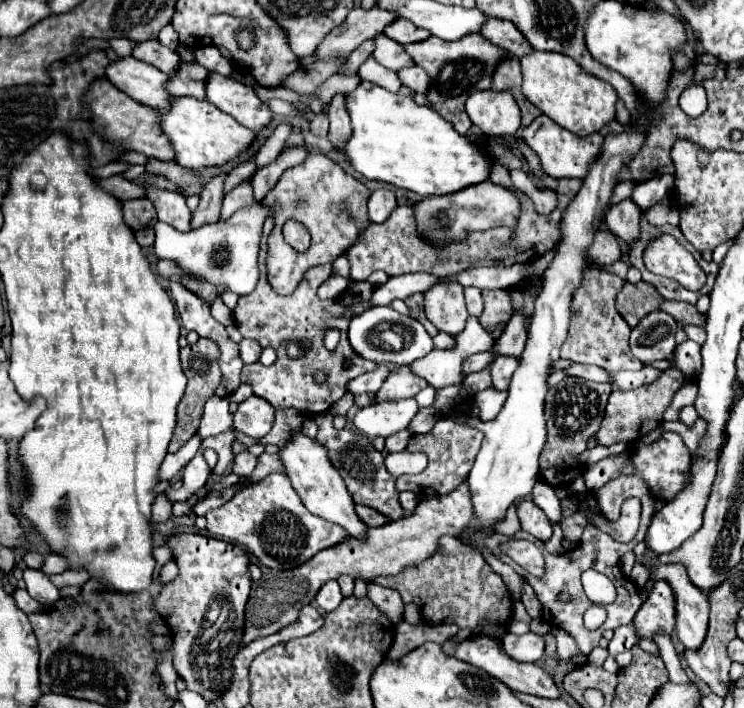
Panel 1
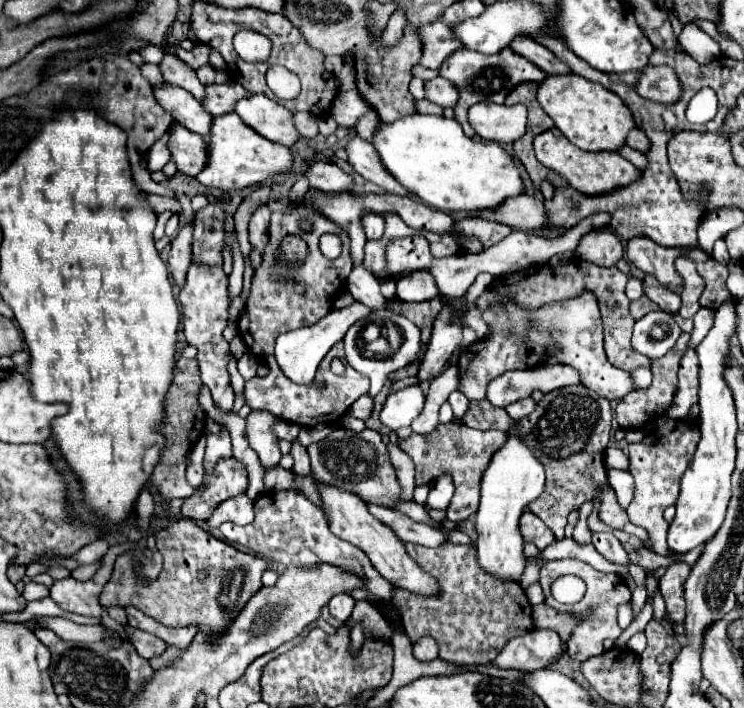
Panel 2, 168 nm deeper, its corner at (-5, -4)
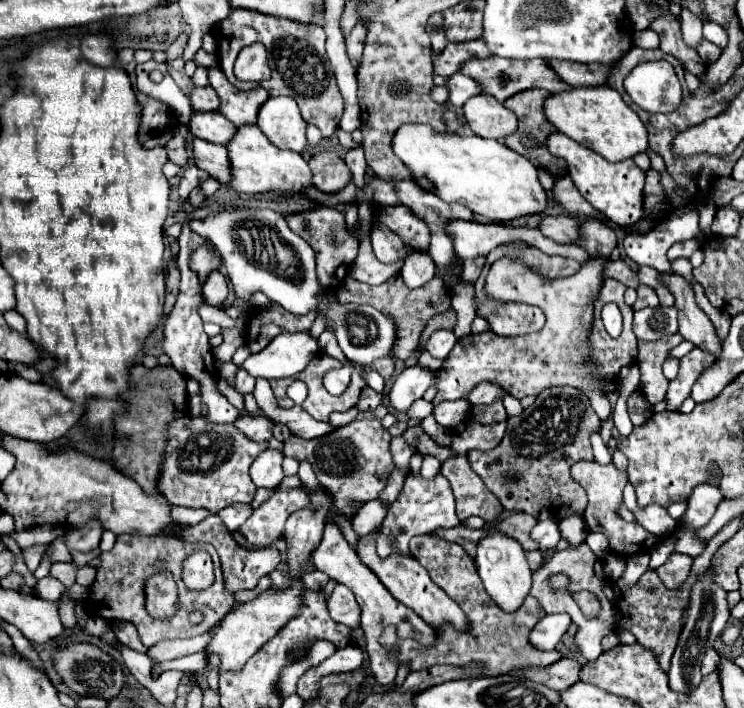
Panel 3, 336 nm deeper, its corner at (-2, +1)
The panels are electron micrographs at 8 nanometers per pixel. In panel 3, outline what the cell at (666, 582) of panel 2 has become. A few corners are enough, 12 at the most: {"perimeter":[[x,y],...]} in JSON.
{"perimeter":[[674,552],[656,572],[666,588],[686,582],[692,556]]}

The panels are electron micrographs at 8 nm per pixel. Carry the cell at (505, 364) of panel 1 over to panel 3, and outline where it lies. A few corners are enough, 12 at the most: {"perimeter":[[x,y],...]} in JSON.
{"perimeter":[[482,382],[466,398],[470,404],[490,404],[506,390]]}

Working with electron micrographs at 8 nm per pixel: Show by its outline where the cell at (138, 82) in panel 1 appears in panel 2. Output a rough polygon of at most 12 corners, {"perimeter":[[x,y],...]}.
{"perimeter":[[163,85],[155,99],[175,121],[209,137],[213,117],[181,87]]}

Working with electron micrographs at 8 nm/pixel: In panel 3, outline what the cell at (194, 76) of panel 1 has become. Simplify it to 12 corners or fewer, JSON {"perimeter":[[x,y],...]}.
{"perimeter":[[218,66],[210,86],[220,98],[218,112],[236,126],[254,124],[268,92],[238,90]]}

